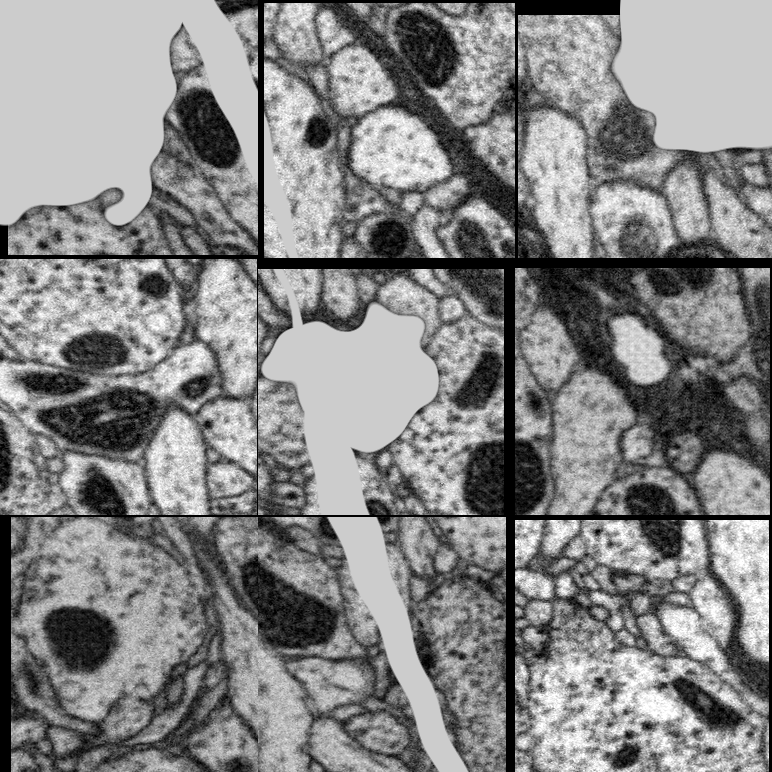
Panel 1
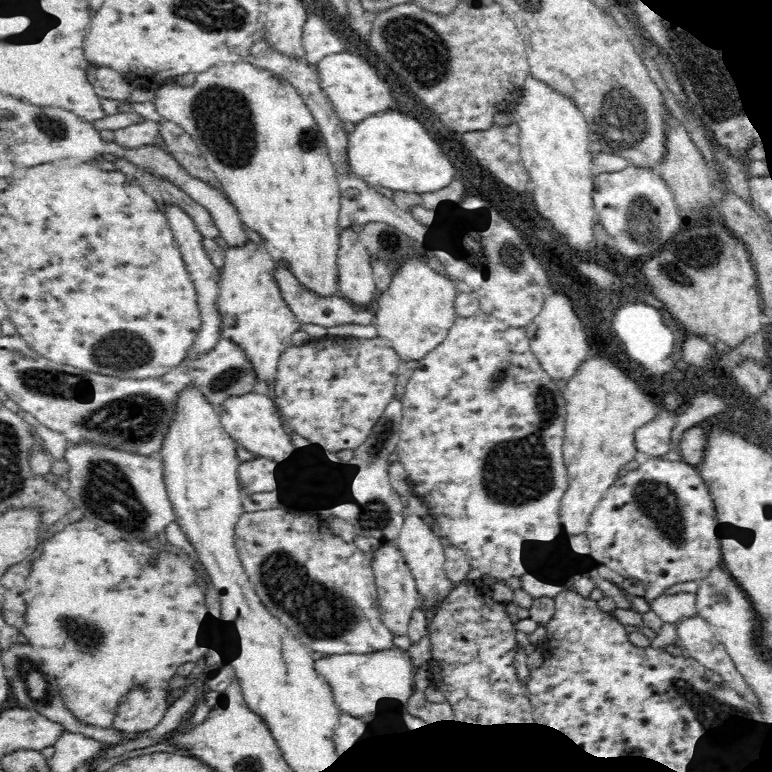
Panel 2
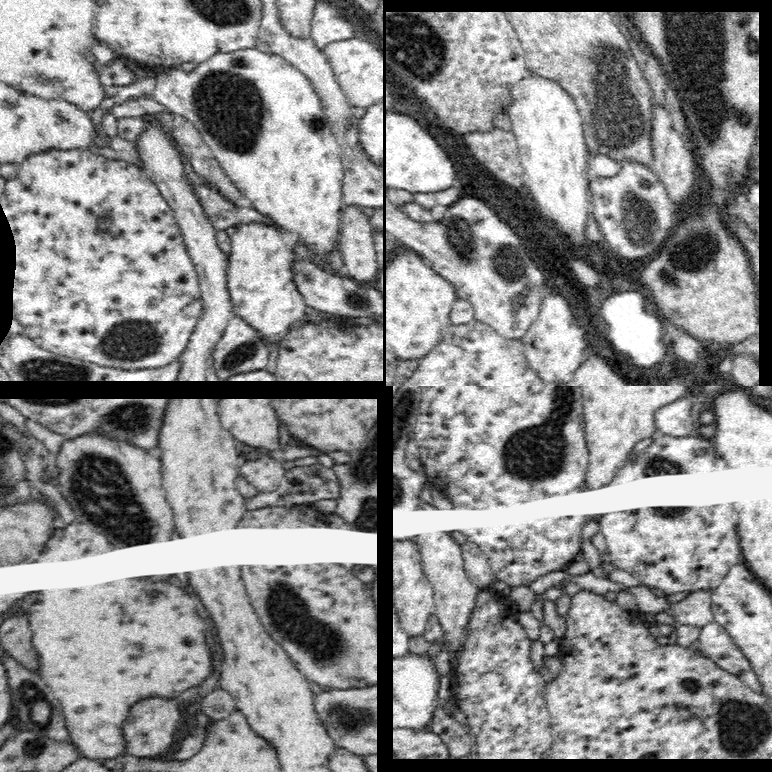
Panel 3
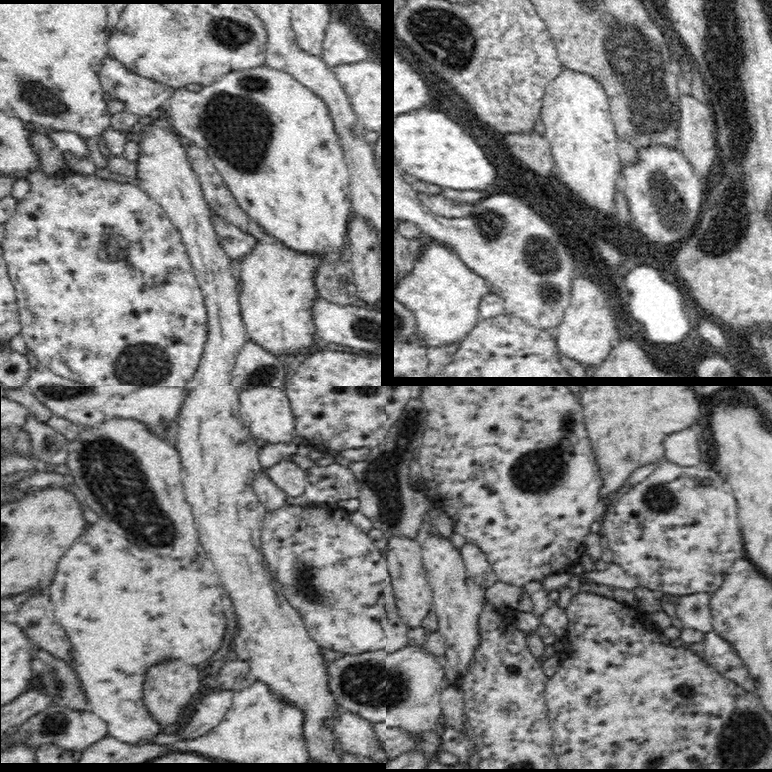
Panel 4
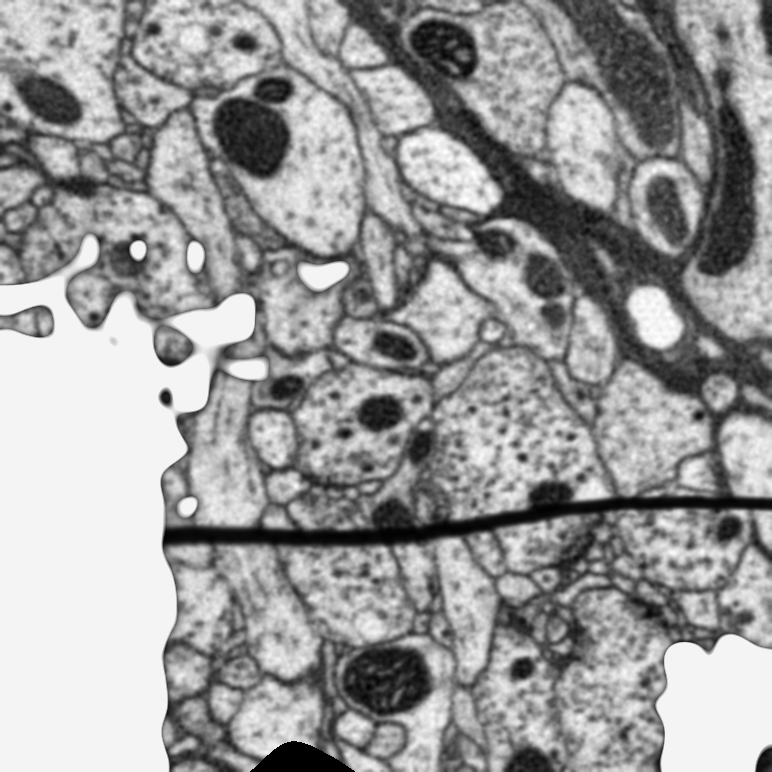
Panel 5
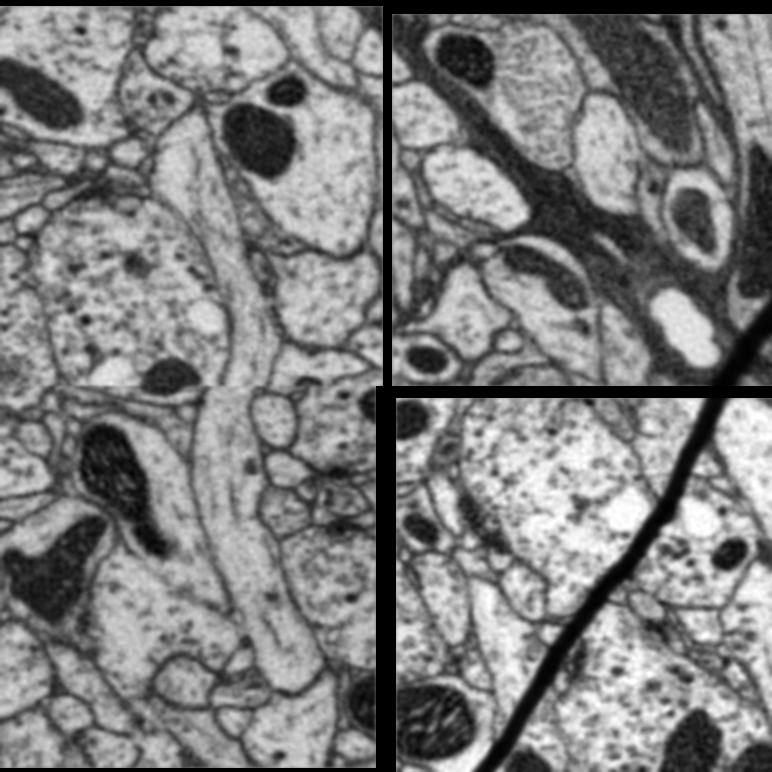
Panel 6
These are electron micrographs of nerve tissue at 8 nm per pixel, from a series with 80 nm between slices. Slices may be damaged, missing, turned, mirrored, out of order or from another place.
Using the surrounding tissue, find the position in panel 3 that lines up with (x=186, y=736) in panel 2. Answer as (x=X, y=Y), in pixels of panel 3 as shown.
(x=178, y=758)

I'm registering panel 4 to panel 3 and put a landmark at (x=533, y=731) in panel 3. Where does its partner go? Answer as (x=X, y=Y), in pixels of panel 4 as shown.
(x=524, y=721)

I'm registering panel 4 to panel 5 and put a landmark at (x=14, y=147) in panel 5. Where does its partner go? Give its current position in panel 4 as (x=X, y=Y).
(x=8, y=145)

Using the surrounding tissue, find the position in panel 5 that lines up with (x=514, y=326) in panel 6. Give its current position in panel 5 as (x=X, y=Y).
(x=502, y=319)

